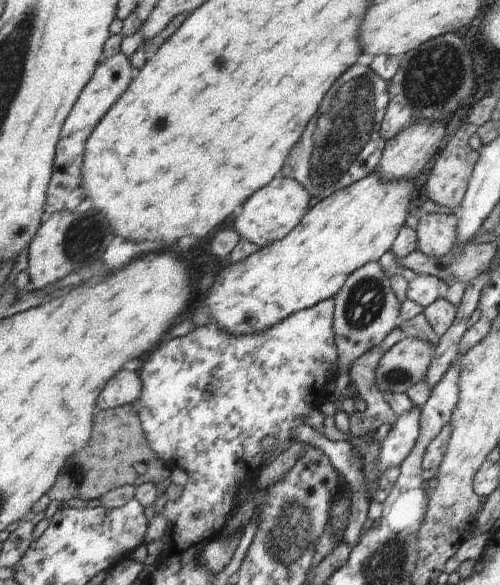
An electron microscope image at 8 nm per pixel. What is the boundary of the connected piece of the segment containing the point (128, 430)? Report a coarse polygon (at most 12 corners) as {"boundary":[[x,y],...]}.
{"boundary":[[133,404],[98,409],[47,493],[92,501],[171,476]]}

